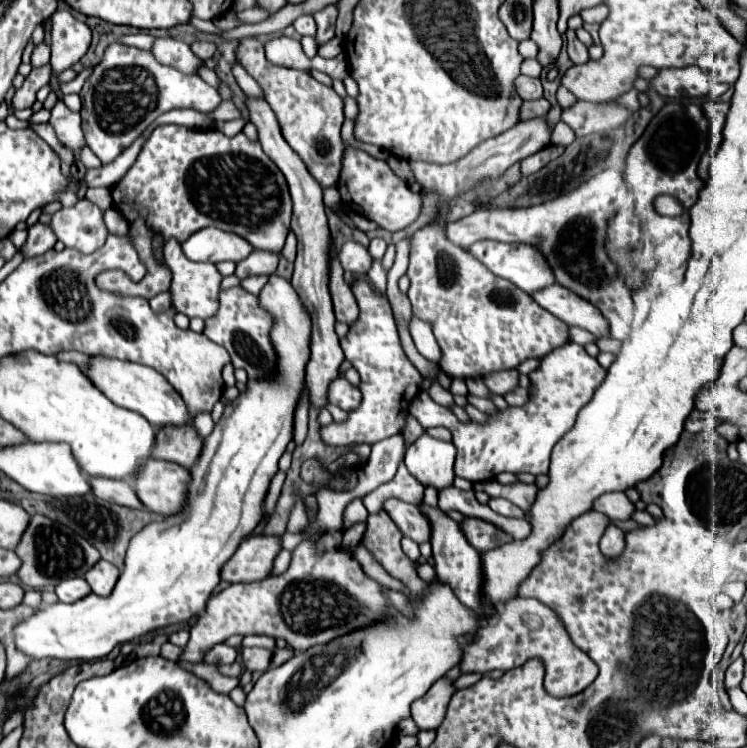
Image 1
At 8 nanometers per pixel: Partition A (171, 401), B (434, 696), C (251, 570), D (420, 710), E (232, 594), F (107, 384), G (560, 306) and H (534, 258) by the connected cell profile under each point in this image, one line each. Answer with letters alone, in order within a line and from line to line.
A F
B D
C
E
G
H

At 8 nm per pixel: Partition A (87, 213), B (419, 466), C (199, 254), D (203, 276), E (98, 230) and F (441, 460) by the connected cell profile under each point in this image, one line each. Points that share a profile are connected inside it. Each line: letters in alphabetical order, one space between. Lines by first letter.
A E
B F
C
D

